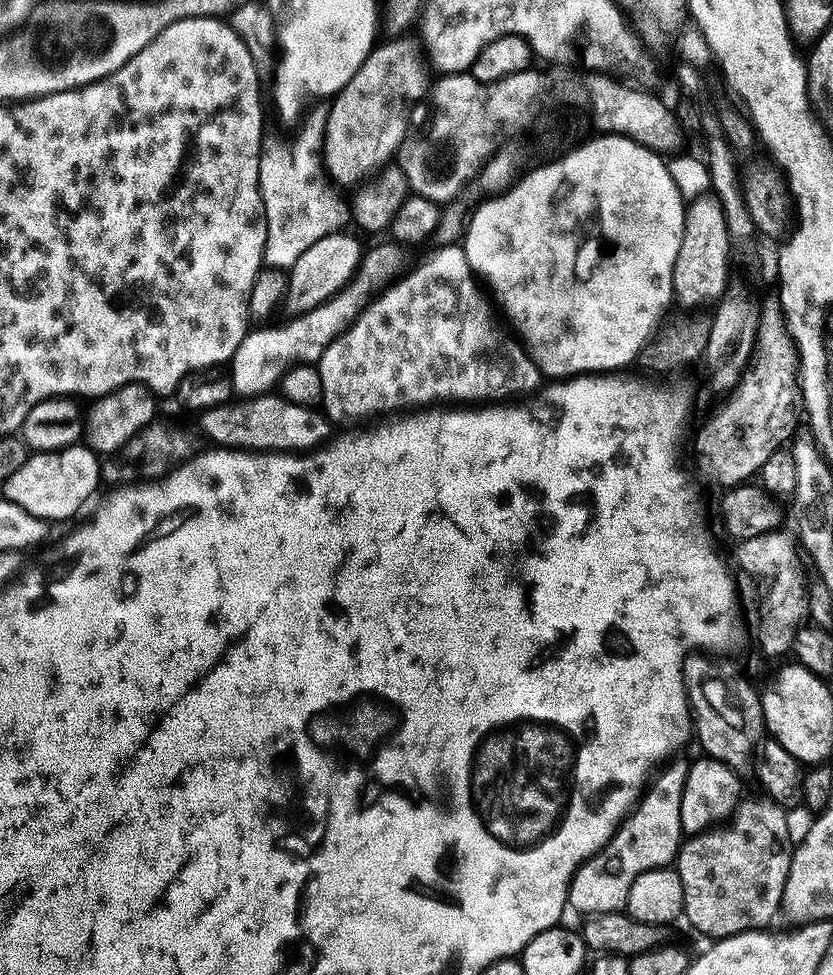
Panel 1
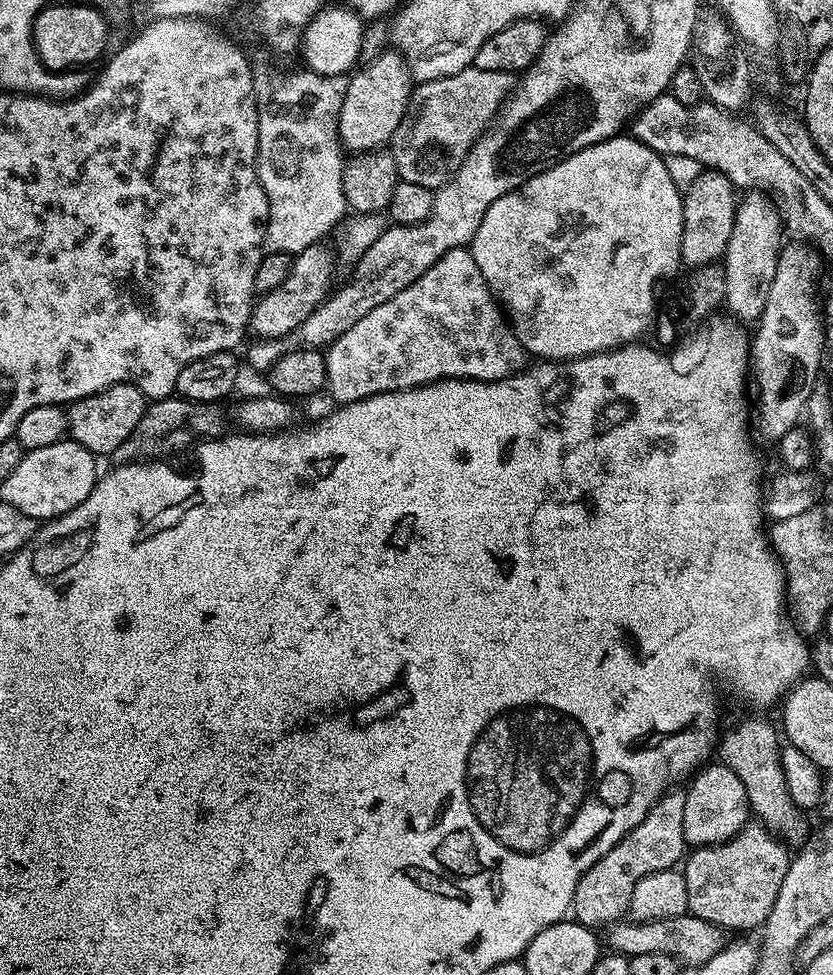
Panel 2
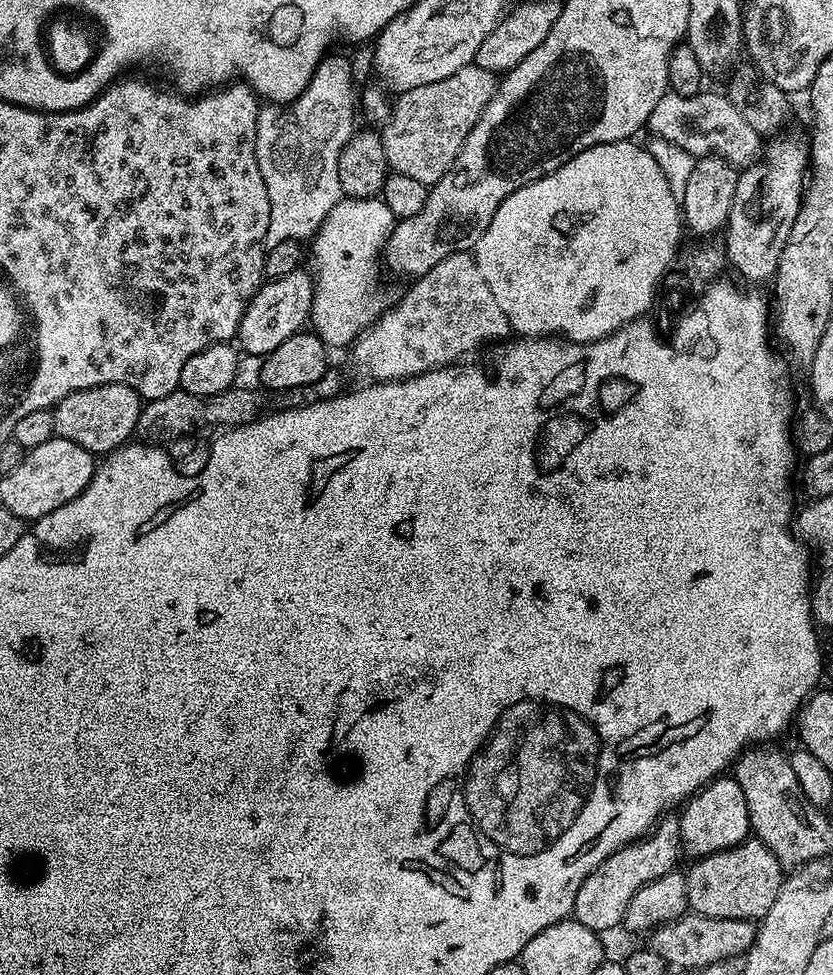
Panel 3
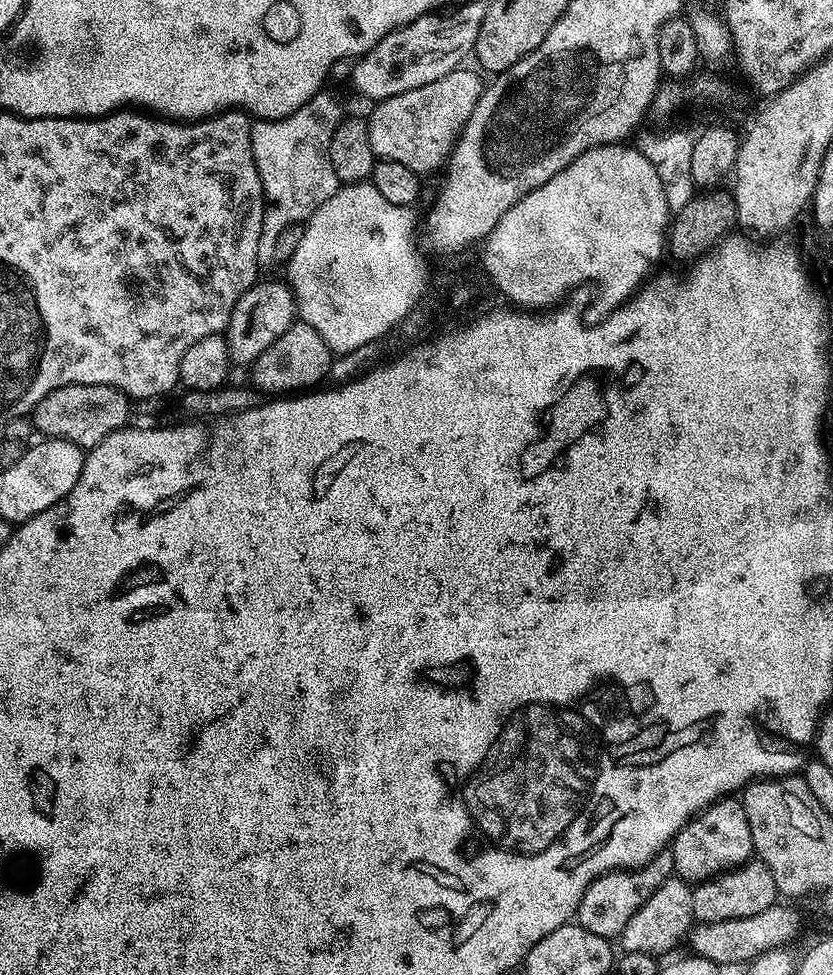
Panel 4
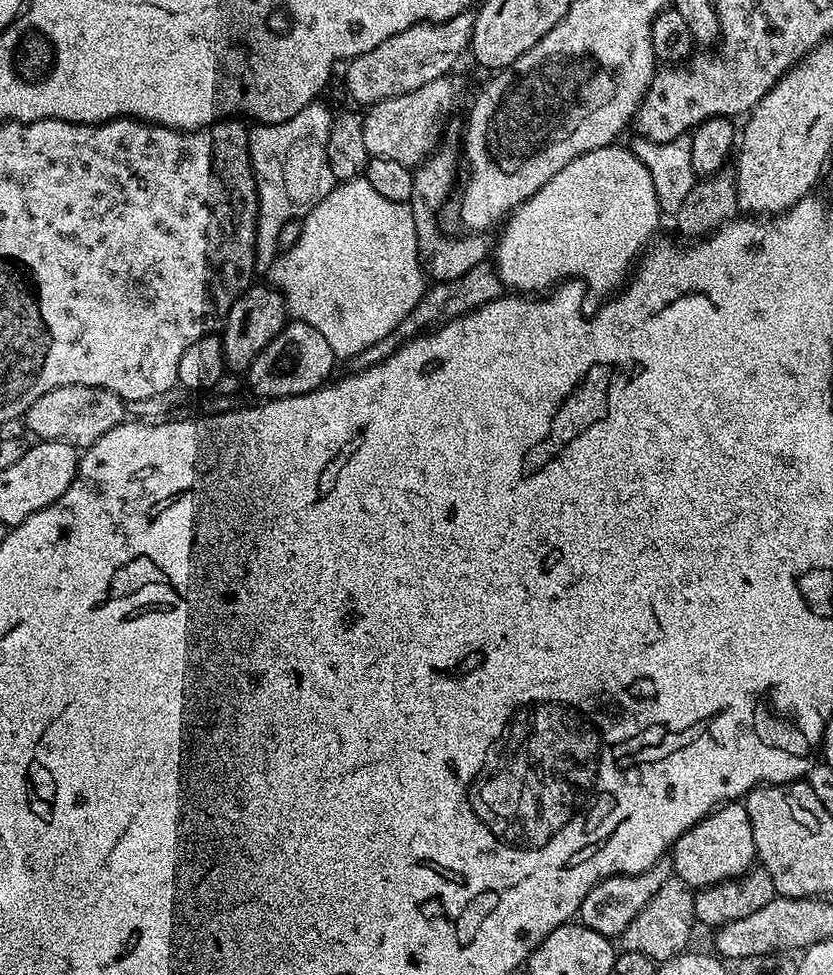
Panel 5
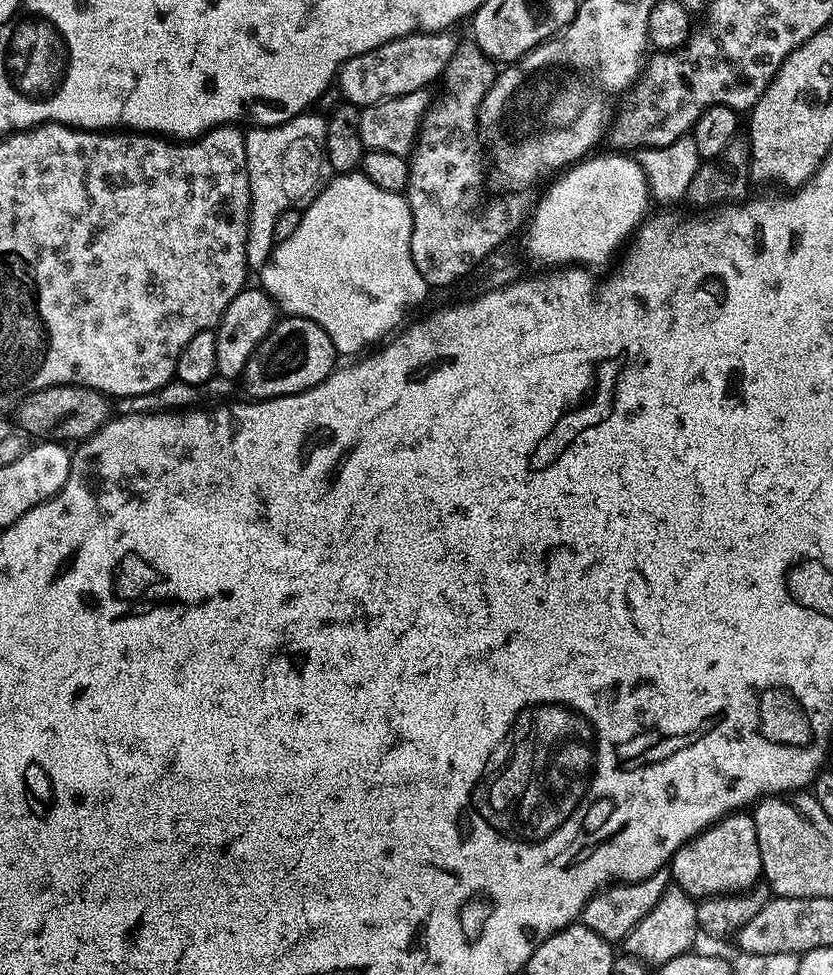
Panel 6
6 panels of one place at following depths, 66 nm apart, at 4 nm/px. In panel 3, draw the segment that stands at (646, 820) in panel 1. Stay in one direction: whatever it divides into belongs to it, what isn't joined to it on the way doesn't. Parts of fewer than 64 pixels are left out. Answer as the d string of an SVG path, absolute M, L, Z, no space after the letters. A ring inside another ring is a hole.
M668 814L657 823L647 836L619 848L610 858L606 858L578 886L578 894L574 898L572 916L582 926L586 926L597 934L605 934L611 928L620 928L624 923L624 915L630 906L630 900L642 886L654 882L654 878L662 878L662 874L677 871L676 864L682 857L680 843L680 818L676 814Z

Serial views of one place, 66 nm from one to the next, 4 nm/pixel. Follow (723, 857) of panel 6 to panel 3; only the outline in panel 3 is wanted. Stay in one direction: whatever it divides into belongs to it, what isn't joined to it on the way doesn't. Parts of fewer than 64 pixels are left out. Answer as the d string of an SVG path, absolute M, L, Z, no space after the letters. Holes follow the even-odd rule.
M721 774L694 796L688 797L679 813L680 843L683 851L692 858L709 856L730 850L749 839L752 823L746 810L746 794L731 775ZM684 811L684 812L683 812Z

